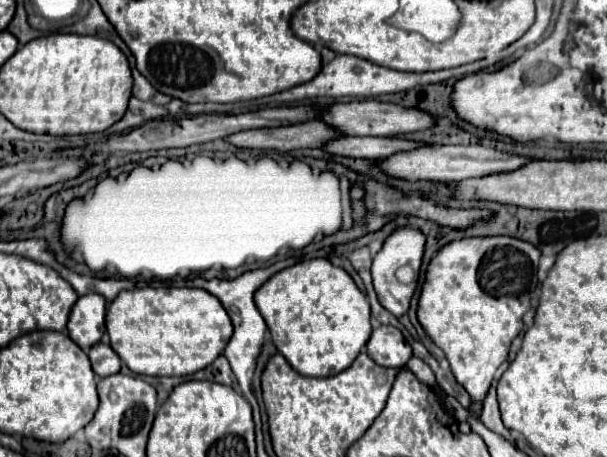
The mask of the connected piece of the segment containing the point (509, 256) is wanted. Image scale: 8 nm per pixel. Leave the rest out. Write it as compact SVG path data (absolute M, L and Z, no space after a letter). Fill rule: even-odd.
M476 236L442 246L426 268L418 322L442 348L452 374L474 396L474 404L484 400L496 368L508 360L510 342L522 332L522 316L530 310L530 286L536 280L538 258L538 248L526 240ZM498 278L502 278L500 284L496 284Z

